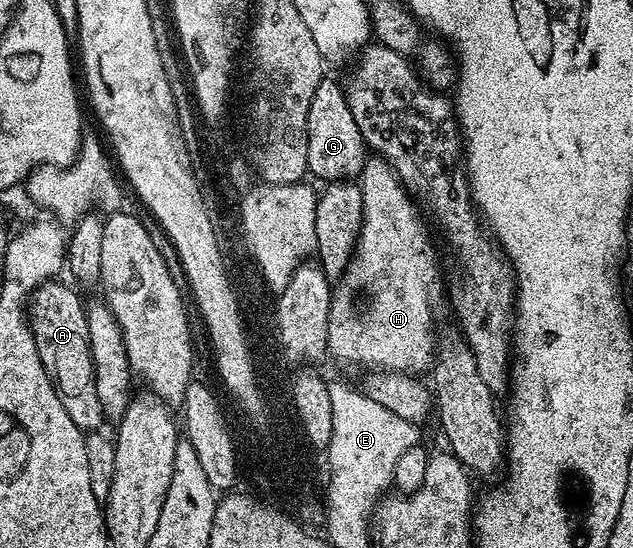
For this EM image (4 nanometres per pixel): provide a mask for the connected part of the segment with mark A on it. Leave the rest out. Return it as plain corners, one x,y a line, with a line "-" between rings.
45,281
32,292
26,314
40,360
44,362
62,405
66,405
66,413
70,413
70,421
74,421
82,432
96,433
103,428
100,426
105,426
106,420
102,404
98,402
98,389
92,384
94,365
86,325
86,303
70,288
56,282
60,281

